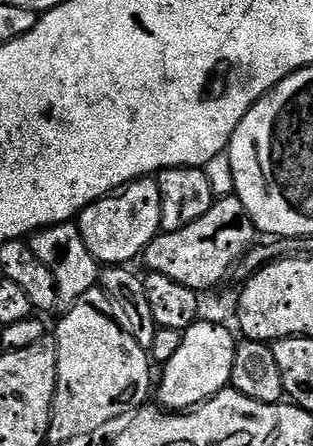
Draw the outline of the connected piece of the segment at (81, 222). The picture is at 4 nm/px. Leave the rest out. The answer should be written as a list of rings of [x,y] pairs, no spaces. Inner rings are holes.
[[[152,176],[131,181],[120,191],[103,197],[81,210],[75,224],[87,243],[87,251],[95,255],[102,266],[128,266],[144,254],[145,248],[161,232],[161,196],[156,180]]]

